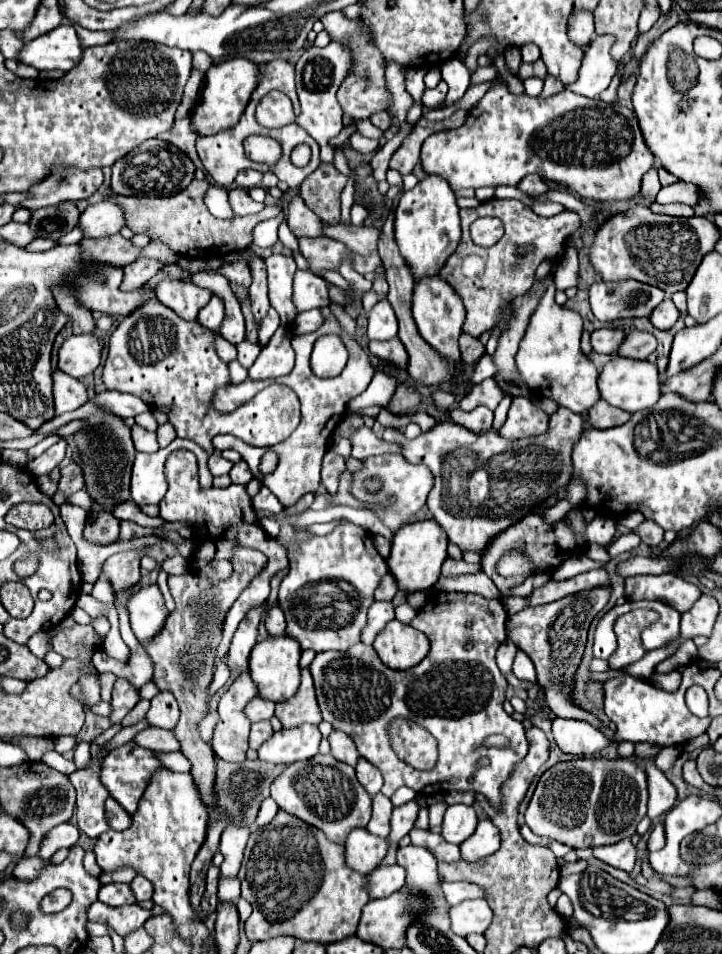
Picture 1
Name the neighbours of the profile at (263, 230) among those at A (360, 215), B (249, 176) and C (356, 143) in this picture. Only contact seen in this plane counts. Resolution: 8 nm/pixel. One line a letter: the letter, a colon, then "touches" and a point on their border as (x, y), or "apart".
A: apart
B: apart
C: apart

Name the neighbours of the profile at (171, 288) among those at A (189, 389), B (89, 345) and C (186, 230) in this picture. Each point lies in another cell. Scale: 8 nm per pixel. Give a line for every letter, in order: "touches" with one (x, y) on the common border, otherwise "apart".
A: touches (174, 312)
B: apart
C: apart

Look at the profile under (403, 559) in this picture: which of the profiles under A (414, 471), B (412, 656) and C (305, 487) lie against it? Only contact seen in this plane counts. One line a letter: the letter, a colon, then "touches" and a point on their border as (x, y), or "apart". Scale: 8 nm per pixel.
A: touches (402, 526)
B: apart
C: apart

